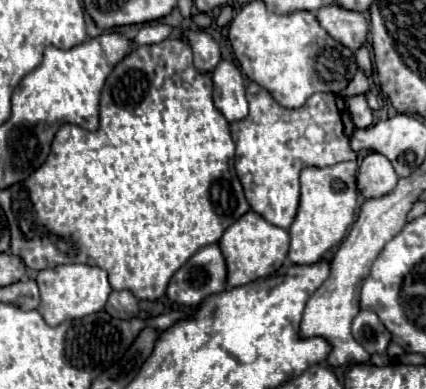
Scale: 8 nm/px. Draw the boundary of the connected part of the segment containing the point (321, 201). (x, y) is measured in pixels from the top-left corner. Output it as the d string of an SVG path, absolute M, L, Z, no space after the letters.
M346 162L346 164L334 164L328 168L304 168L300 174L300 186L302 186L302 196L300 196L300 206L298 214L290 226L290 242L288 258L292 264L298 266L308 266L320 262L334 246L338 246L344 236L348 234L348 228L352 226L356 218L356 206L358 206L358 192L356 192L356 162Z

